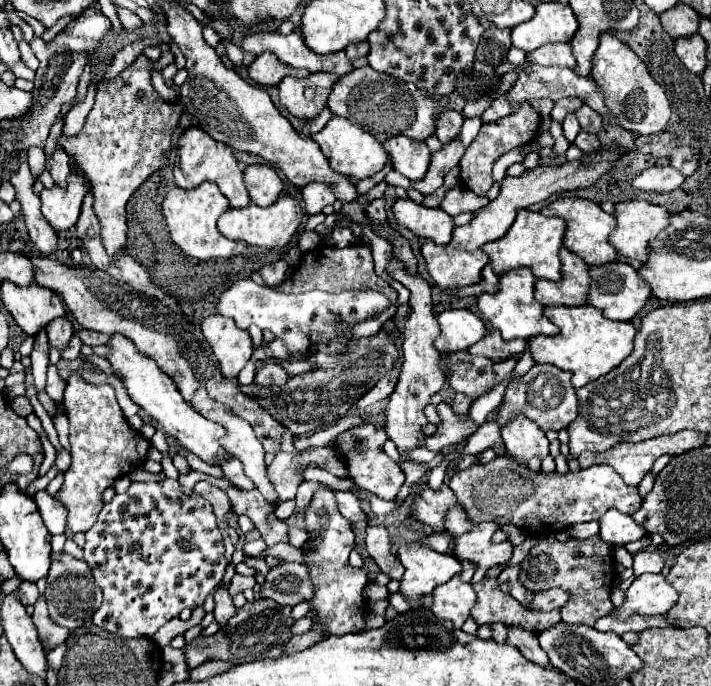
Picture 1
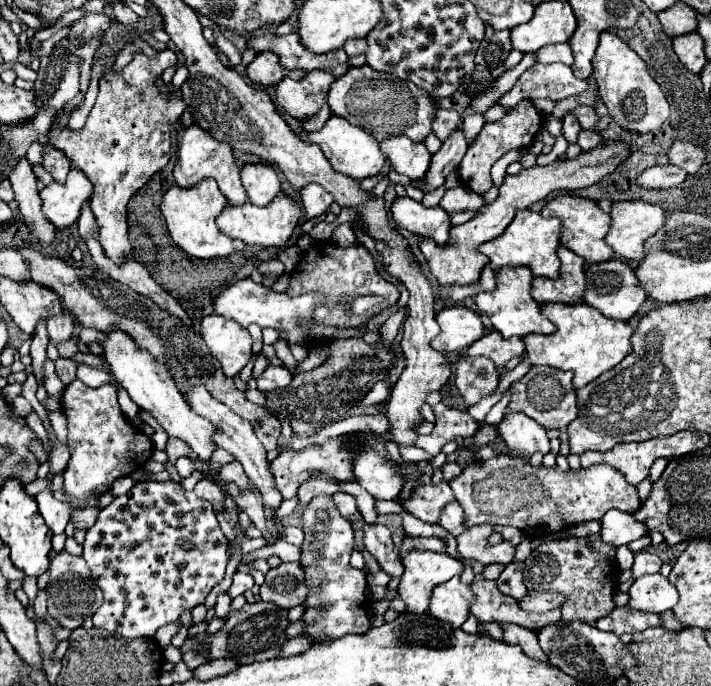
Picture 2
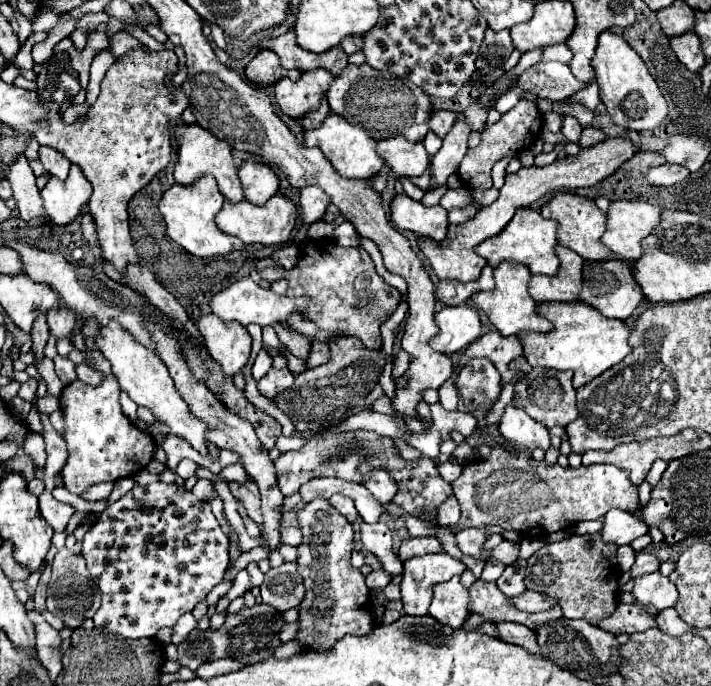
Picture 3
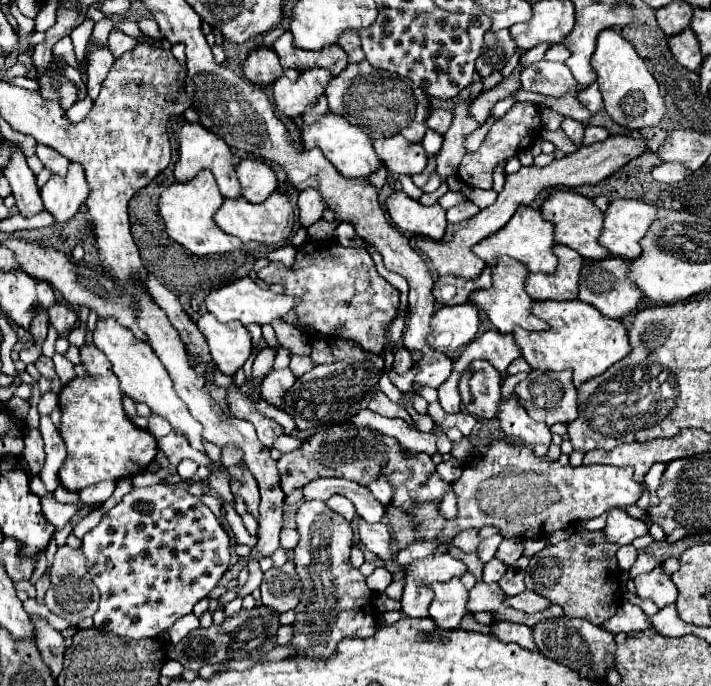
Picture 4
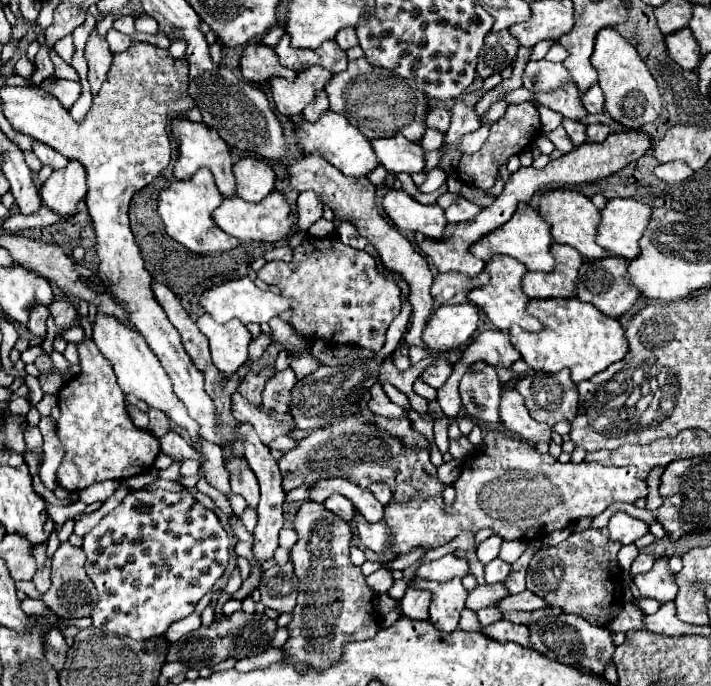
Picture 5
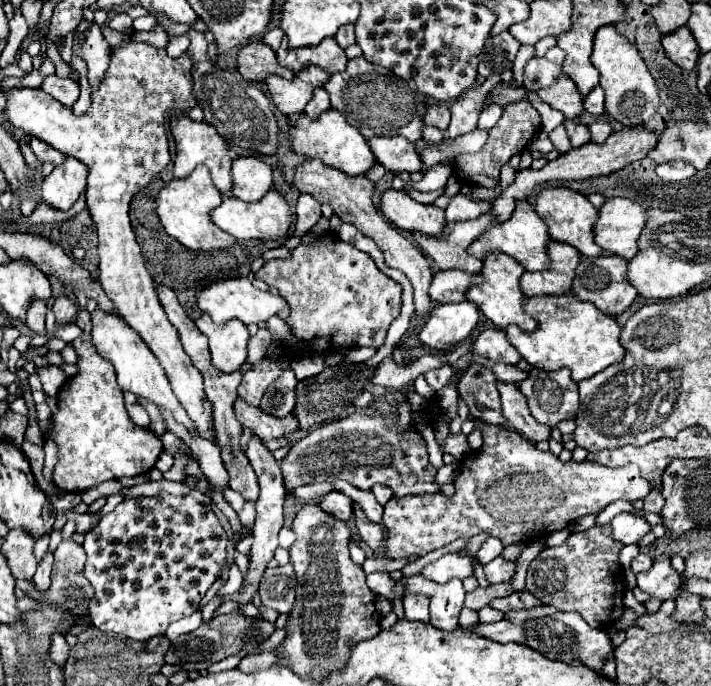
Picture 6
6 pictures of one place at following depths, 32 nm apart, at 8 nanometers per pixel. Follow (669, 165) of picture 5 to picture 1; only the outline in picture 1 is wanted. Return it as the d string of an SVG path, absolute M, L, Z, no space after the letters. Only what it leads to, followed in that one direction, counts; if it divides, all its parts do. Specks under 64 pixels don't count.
M652 166L652 168L644 170L642 174L638 174L636 180L632 180L632 188L664 194L664 192L672 192L672 190L680 188L682 182L684 182L684 178L680 176L680 172L676 172L676 168Z

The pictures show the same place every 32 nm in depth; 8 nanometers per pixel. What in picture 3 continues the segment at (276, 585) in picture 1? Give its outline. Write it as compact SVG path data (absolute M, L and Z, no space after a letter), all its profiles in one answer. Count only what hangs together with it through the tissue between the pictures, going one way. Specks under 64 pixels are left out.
M284 562L278 568L270 568L260 586L262 602L280 608L280 612L296 608L304 600L304 594L306 588L296 562Z

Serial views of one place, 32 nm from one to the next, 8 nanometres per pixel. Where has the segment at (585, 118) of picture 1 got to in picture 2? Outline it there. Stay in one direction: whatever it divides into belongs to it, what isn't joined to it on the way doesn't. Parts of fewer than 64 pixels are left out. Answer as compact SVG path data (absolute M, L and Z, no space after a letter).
M580 106L580 108L576 108L576 112L572 112L572 114L578 118L582 130L598 130L598 120L600 120L600 116L596 114L594 108L590 108L590 106Z

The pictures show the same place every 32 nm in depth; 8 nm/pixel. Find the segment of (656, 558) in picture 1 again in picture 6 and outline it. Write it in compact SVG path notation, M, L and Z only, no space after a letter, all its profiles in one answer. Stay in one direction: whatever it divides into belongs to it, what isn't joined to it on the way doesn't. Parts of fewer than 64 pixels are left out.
M638 554L634 560L632 560L632 572L638 574L638 572L646 572L652 568L652 558L648 554Z

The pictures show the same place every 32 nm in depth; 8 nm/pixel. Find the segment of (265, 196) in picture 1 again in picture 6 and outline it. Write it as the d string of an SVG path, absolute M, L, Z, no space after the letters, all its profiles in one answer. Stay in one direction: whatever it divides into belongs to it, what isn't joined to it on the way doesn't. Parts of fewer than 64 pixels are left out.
M240 156L234 160L232 176L232 194L244 202L258 202L272 188L272 168L254 156Z

